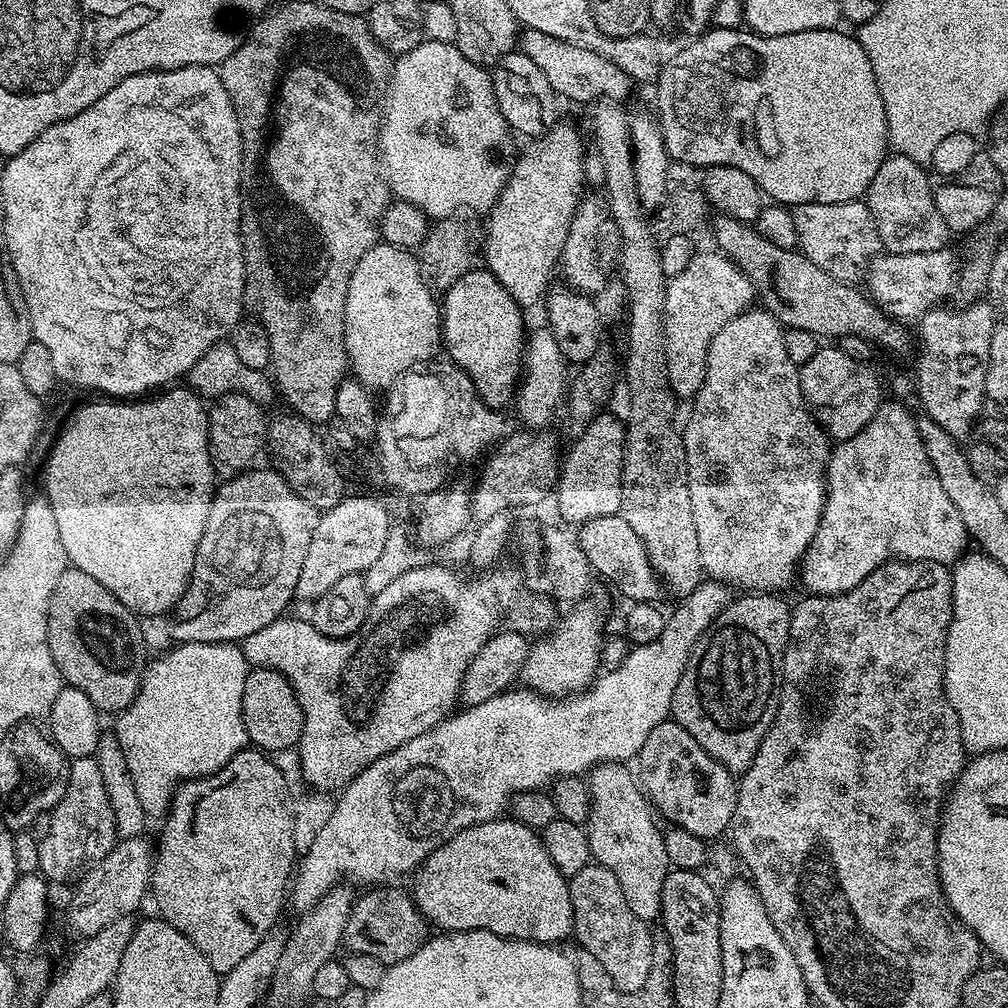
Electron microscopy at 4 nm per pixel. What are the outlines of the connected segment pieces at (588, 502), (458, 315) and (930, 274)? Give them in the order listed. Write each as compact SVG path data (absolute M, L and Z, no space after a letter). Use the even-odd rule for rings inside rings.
M608 410L589 420L579 429L580 437L562 460L559 477L554 485L556 508L565 525L579 526L594 518L615 516L622 502L622 472L625 421L611 416Z
M477 266L474 271L462 274L454 286L442 296L442 348L453 360L452 364L473 380L474 390L490 408L503 409L503 404L513 399L522 375L526 327L520 305L506 294L506 290L489 272L487 267Z
M951 247L931 250L929 253L887 253L876 257L868 266L866 273L867 291L879 304L883 312L887 312L897 322L919 321L949 291L953 291L962 267L961 261L951 252Z

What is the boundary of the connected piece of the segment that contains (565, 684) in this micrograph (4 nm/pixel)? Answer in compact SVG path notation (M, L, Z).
M573 603L569 607L572 609L557 619L552 630L541 635L529 647L522 669L522 680L533 692L549 698L563 698L584 691L596 679L606 629L599 610L588 603Z

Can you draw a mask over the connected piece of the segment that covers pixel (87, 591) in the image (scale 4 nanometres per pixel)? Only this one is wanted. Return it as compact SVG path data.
M67 567L58 579L50 598L50 614L48 615L48 641L50 654L54 654L54 662L60 671L60 679L67 687L82 690L94 702L97 712L101 714L119 714L132 705L132 699L140 689L140 677L144 674L144 632L140 629L141 621L135 612L130 611L102 582L94 582L90 574L82 574L82 570Z

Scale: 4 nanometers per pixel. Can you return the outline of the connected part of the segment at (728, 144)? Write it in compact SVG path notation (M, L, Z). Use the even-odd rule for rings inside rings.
M716 28L689 39L688 45L677 56L667 57L661 67L659 76L654 81L656 88L656 112L660 133L664 139L664 149L668 152L669 161L688 162L701 170L714 166L734 166L746 170L750 178L760 187L769 201L785 206L813 204L822 202L850 202L859 200L865 195L867 188L878 173L885 157L889 155L888 131L886 130L886 106L882 102L882 94L878 94L878 82L874 78L874 66L870 66L870 58L866 58L866 50L855 35L847 36L836 28L819 28L818 30L802 30L798 34L782 34L781 36L759 36L751 30L739 32L736 28Z

